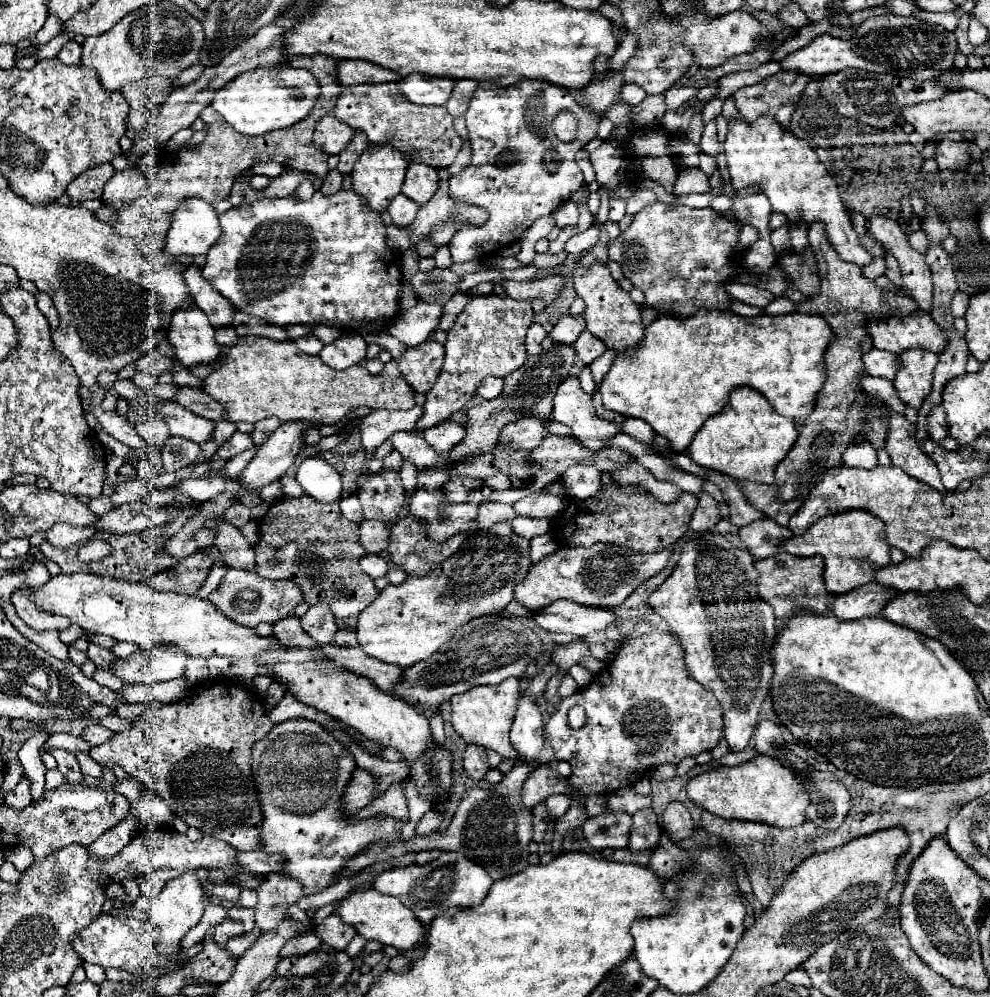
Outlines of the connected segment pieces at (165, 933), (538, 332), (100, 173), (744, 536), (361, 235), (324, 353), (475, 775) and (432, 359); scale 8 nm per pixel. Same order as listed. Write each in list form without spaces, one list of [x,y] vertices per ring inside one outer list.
[[[187,872],[175,880],[169,880],[163,888],[163,892],[151,902],[151,908],[149,908],[149,922],[153,926],[159,928],[159,934],[155,938],[155,942],[159,942],[159,954],[169,954],[173,950],[179,948],[179,942],[181,938],[187,934],[189,928],[193,928],[201,916],[203,916],[203,904],[201,904],[201,898],[203,898],[205,890],[201,886],[201,882],[195,878],[195,874]]]
[[[533,322],[529,332],[527,332],[527,354],[539,354],[541,352],[541,340],[547,336],[547,330]]]
[[[107,162],[107,164],[99,164],[95,168],[89,168],[87,172],[83,172],[81,176],[77,176],[69,188],[67,188],[67,196],[73,202],[83,202],[83,200],[93,200],[93,198],[101,198],[103,192],[103,184],[113,176],[115,168]]]
[[[771,518],[739,528],[741,542],[749,550],[749,554],[757,560],[773,556],[777,552],[777,546],[783,542],[783,538],[791,538],[791,536],[793,532],[787,526],[781,526]]]
[[[317,190],[313,194],[313,198],[309,198],[309,200],[299,200],[295,194],[291,194],[287,198],[261,198],[261,200],[255,200],[255,204],[241,204],[237,208],[231,208],[231,210],[219,214],[219,222],[221,222],[223,234],[211,246],[211,250],[207,254],[207,262],[205,262],[205,268],[203,268],[203,278],[217,292],[221,292],[235,308],[239,308],[239,310],[243,310],[247,314],[253,314],[253,316],[269,322],[269,324],[275,324],[275,326],[325,324],[325,326],[345,328],[345,332],[357,332],[357,330],[365,328],[367,324],[385,328],[385,326],[391,324],[391,320],[399,312],[399,292],[401,292],[401,286],[403,286],[403,280],[401,280],[401,254],[387,246],[385,224],[383,224],[381,216],[375,210],[371,210],[367,200],[363,200],[357,192],[339,190],[333,196],[325,196],[321,190]]]
[[[343,334],[331,344],[325,344],[319,356],[327,366],[335,370],[345,370],[365,358],[365,340],[361,334]]]
[[[469,744],[465,748],[465,756],[463,756],[463,764],[465,764],[465,772],[471,780],[483,780],[489,764],[487,764],[487,754],[485,748],[479,748],[479,744]]]
[[[435,340],[423,342],[407,348],[397,362],[407,384],[415,392],[427,394],[439,376],[439,368],[443,368],[443,346]]]

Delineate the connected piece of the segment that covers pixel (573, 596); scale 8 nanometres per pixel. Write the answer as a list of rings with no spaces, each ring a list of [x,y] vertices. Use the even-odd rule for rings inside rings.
[[[593,544],[591,548],[561,546],[559,550],[541,558],[537,564],[529,568],[525,580],[515,586],[515,598],[531,612],[541,610],[561,598],[567,598],[585,606],[599,606],[599,608],[617,606],[617,604],[623,604],[625,598],[645,578],[651,578],[653,574],[663,570],[669,554],[671,554],[671,548],[665,548],[653,554],[633,556],[629,552],[623,552],[619,546],[611,546],[611,544]]]

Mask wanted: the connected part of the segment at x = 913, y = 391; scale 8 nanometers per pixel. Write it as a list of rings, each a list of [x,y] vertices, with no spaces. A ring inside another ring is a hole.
[[[907,350],[899,354],[899,362],[901,362],[901,368],[893,384],[899,392],[899,398],[905,404],[919,410],[921,402],[931,392],[933,370],[939,362],[939,354],[927,352],[927,350]]]

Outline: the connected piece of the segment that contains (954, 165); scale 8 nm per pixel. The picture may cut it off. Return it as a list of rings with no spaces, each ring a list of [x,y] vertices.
[[[949,132],[941,140],[935,152],[935,162],[939,164],[939,170],[963,170],[969,164],[969,152],[967,152],[967,140],[959,132]]]

